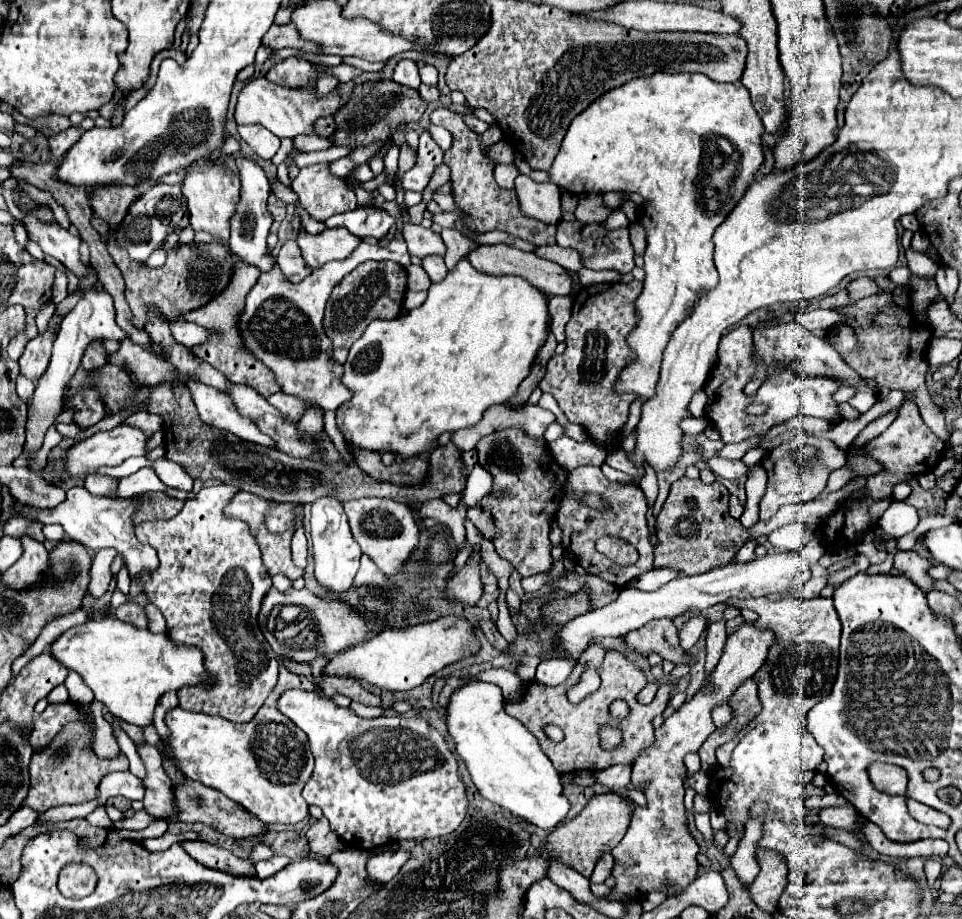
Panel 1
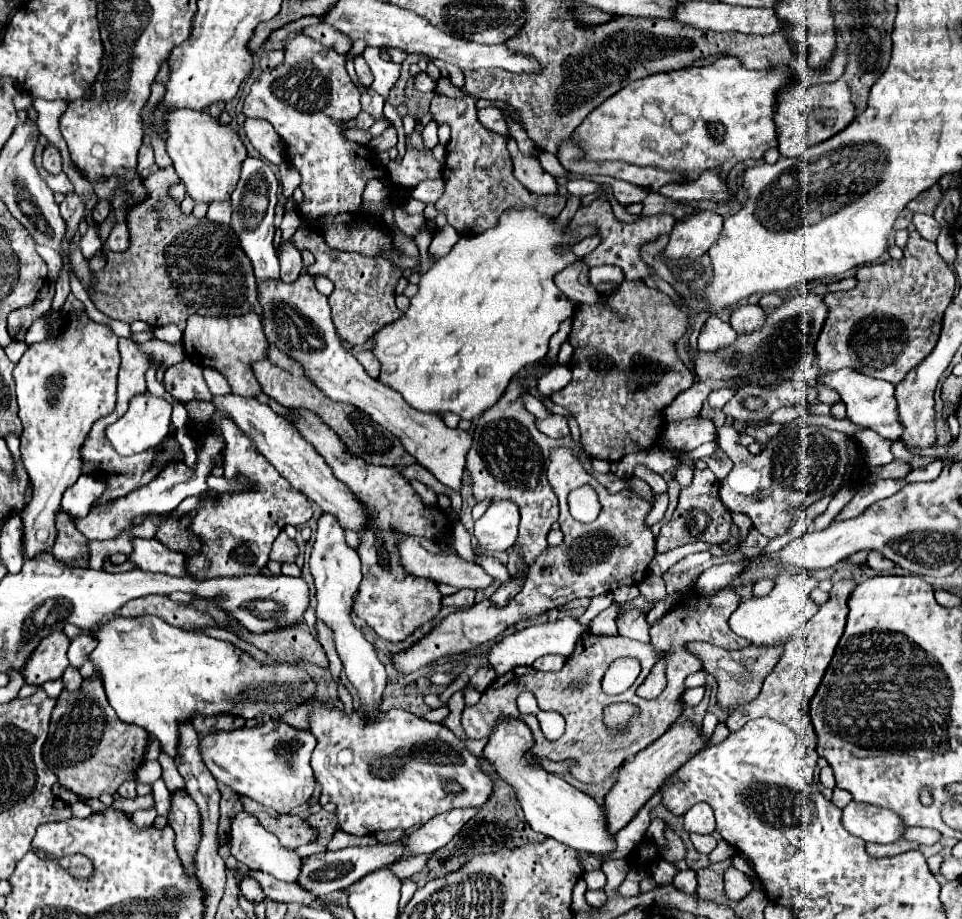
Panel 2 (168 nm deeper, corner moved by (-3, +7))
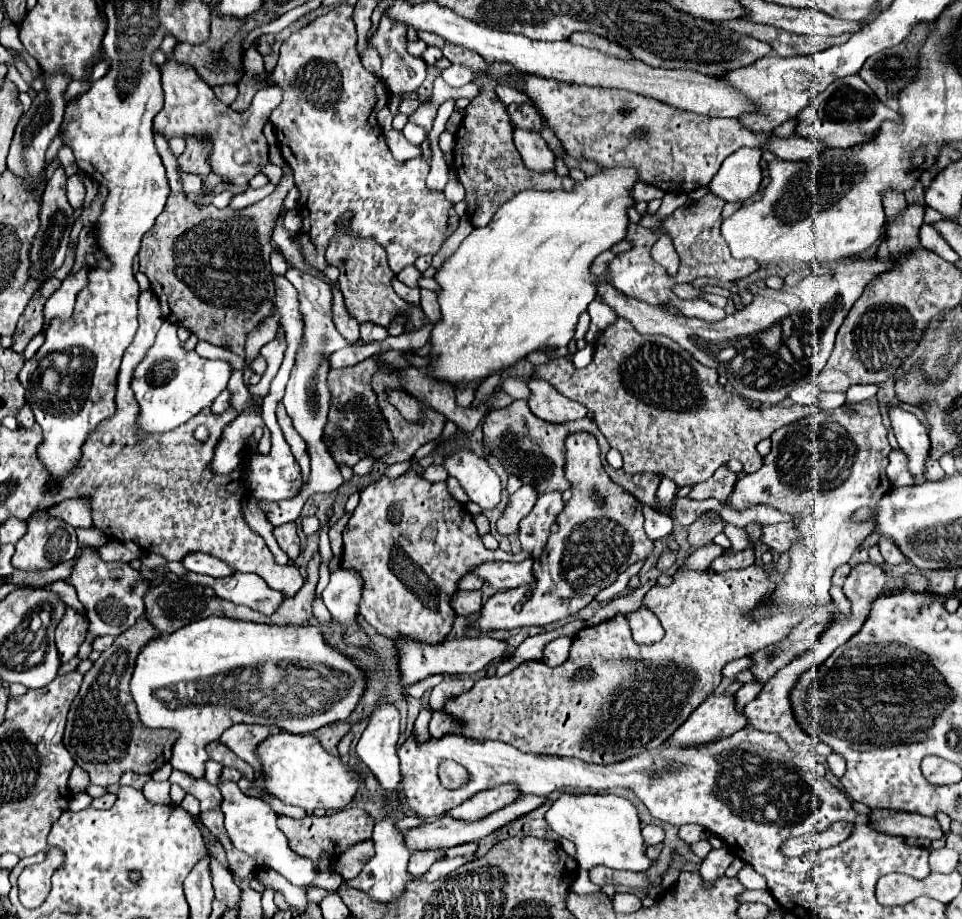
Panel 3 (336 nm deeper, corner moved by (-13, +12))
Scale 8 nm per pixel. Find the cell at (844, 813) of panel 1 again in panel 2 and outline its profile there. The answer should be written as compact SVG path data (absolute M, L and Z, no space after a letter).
M851 801L843 809L843 825L851 835L867 843L893 843L901 839L907 829L897 813L857 801Z

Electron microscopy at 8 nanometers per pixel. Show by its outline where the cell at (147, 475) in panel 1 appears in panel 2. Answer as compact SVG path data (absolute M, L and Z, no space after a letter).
M81 475L73 487L69 487L63 495L63 511L71 521L77 517L85 517L89 513L93 501L105 491L105 483L91 475Z

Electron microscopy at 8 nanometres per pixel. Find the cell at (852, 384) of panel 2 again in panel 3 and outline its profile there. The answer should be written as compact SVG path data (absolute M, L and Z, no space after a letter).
M887 406L891 428L897 436L901 450L909 458L909 470L917 482L921 482L921 474L925 470L925 460L929 456L929 434L927 428L919 422L919 418L899 406Z

